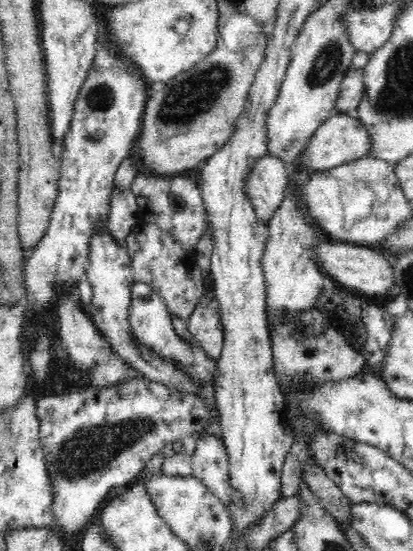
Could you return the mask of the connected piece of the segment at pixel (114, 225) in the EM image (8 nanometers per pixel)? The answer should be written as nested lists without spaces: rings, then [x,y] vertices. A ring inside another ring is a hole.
[[[112,189],[108,228],[115,240],[126,249],[126,237],[135,225],[135,211],[138,209],[136,197],[132,190]]]

